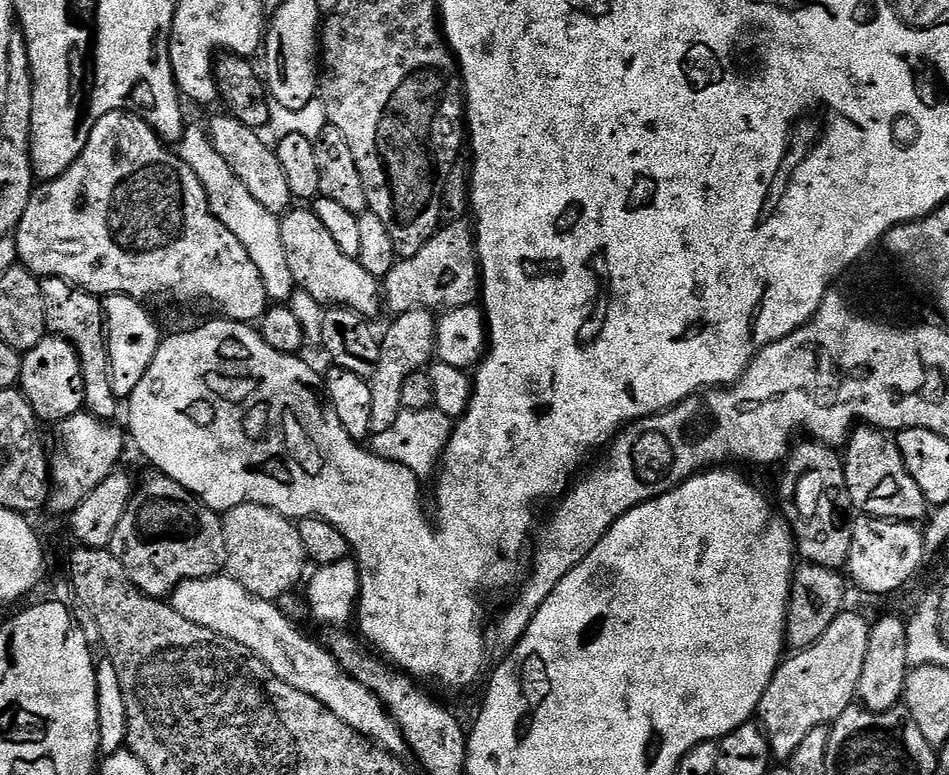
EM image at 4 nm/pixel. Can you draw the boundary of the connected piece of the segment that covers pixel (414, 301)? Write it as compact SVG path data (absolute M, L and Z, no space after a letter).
M462 221L445 223L418 250L418 254L397 259L390 274L382 280L382 304L392 314L409 312L415 308L447 310L475 305L482 288L480 266L476 259L474 232Z

